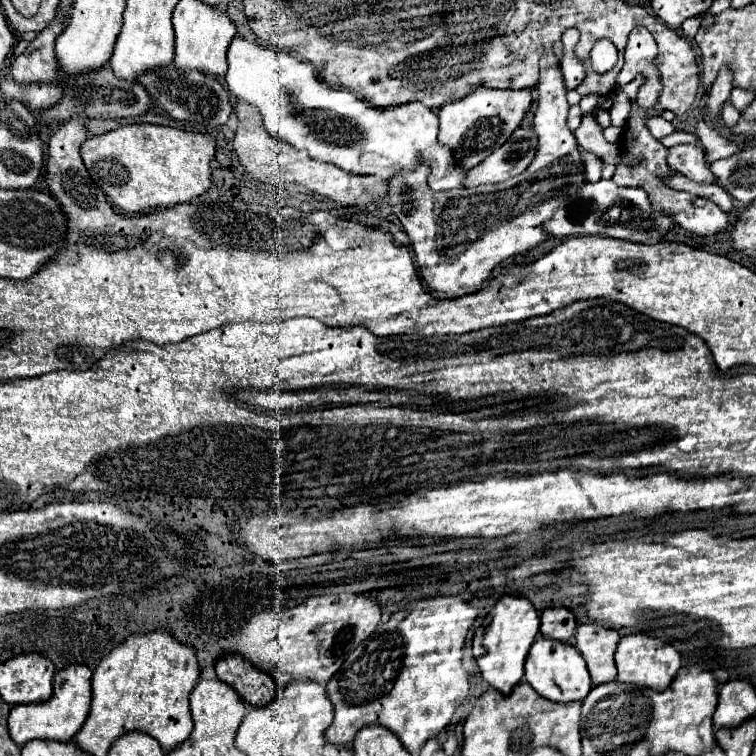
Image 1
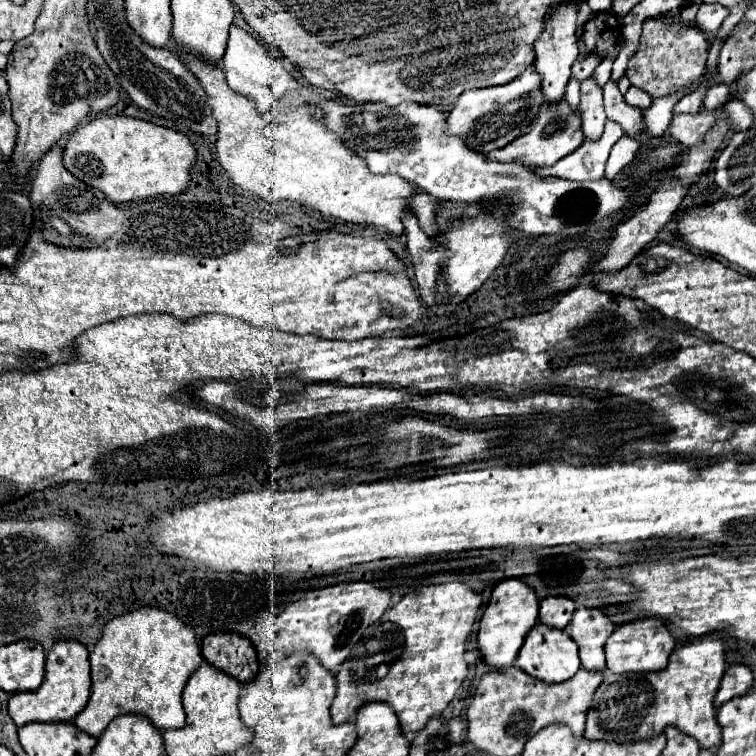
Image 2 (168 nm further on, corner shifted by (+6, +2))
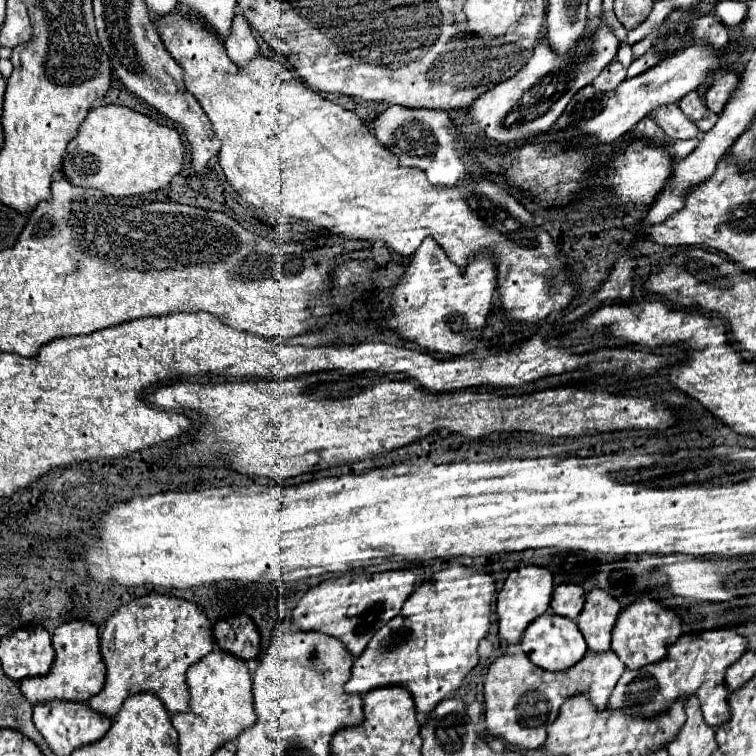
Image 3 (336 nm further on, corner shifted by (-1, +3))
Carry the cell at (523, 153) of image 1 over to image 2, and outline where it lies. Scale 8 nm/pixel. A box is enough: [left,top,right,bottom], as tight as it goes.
[490,99,584,167]

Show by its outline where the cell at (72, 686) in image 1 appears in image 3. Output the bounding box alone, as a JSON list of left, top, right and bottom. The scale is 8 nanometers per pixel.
[21,622,105,706]

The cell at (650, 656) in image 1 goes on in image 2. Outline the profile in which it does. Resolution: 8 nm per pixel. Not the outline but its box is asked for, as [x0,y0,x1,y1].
[606,619,674,673]

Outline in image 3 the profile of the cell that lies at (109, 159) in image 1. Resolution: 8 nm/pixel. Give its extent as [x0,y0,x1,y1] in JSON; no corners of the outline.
[63,104,185,198]

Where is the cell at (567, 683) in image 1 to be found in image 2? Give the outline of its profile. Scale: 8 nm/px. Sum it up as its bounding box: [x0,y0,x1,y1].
[514,623,580,683]

